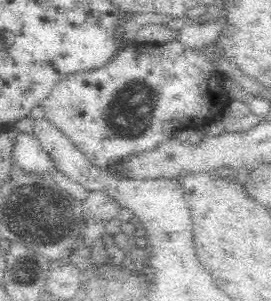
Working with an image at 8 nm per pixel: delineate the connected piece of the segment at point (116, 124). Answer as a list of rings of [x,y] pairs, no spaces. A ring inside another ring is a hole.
[[[180,40],[164,42],[158,46],[140,44],[136,48],[126,48],[115,56],[112,64],[91,71],[80,71],[60,79],[52,92],[41,104],[43,117],[56,126],[84,156],[98,168],[127,170],[132,158],[151,154],[160,143],[168,140],[176,128],[188,126],[196,118],[206,122],[220,118],[221,110],[228,101],[233,101],[234,85],[246,85],[243,82],[228,80],[228,76],[216,69],[218,60],[227,60],[220,49],[220,40],[204,48],[182,48]]]

